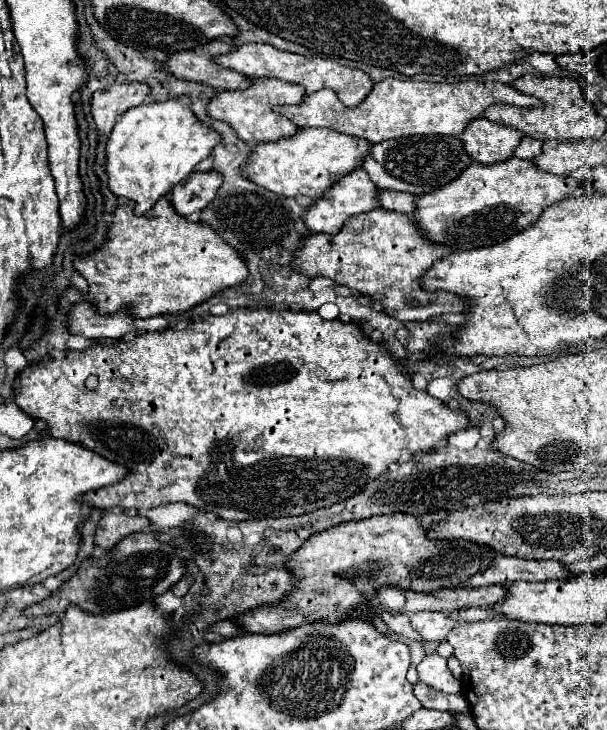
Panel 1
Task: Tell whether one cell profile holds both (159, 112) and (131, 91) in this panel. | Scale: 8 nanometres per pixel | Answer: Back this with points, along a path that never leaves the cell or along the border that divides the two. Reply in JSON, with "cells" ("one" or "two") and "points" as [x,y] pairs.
{"cells":"two","points":[[107,135],[112,133],[113,127],[131,107],[153,101]]}

